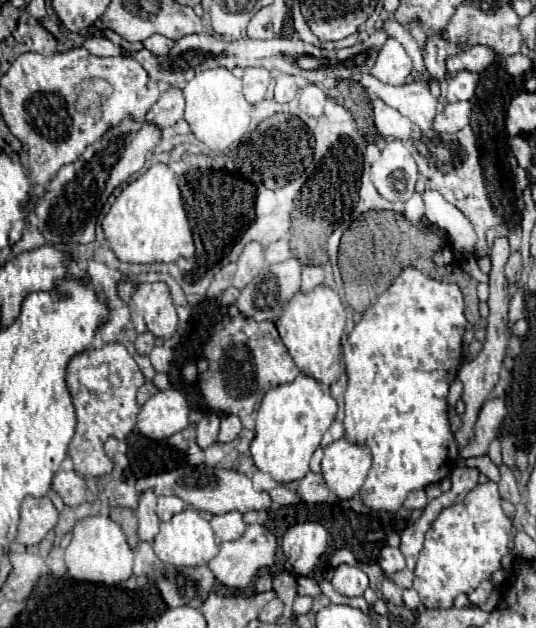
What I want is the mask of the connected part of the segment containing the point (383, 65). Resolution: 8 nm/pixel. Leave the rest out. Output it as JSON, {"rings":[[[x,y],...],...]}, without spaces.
{"rings":[[[387,37],[383,47],[379,49],[371,75],[377,77],[381,83],[401,85],[401,83],[405,83],[407,75],[411,73],[411,67],[413,67],[411,59],[405,53],[403,45],[399,41],[395,41],[393,37]]]}

